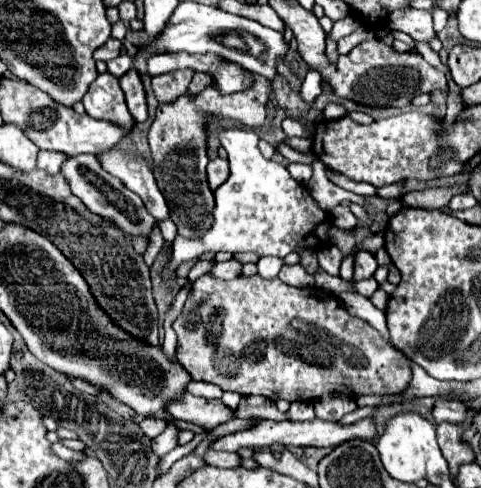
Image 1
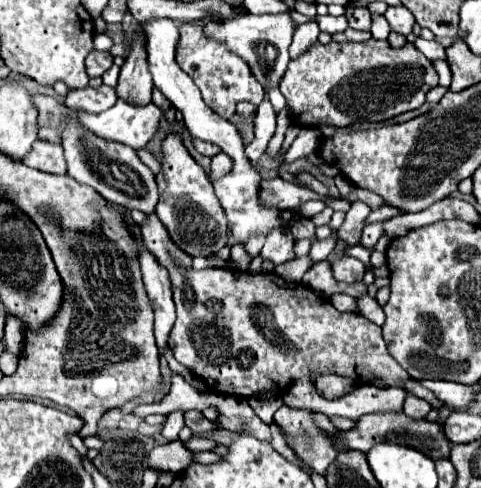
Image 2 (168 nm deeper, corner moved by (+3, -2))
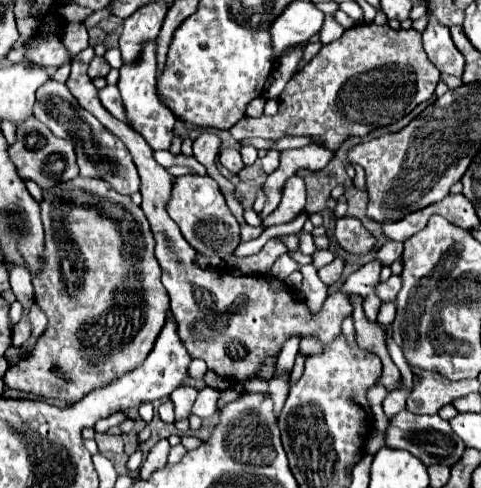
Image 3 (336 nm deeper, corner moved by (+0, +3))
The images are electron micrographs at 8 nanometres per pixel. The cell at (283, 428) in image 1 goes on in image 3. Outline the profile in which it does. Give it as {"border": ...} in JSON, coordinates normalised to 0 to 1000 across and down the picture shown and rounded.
{"border":[[[846,838],[830,842],[825,850],[817,850],[809,859],[809,871],[800,883],[800,912],[813,920],[842,920],[842,924],[859,928],[888,957],[904,953],[904,949],[921,949],[921,953],[938,957],[954,945],[954,936],[967,924],[963,904],[954,904],[954,895],[938,879],[938,871],[929,863],[921,863],[913,850],[859,850]]]}

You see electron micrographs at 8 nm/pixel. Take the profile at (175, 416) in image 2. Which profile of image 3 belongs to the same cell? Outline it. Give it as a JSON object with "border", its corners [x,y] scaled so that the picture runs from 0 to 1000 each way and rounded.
{"border":[[[372,793],[356,805],[356,822],[364,830],[364,859],[389,859],[397,850],[397,834],[410,818],[405,793]]]}

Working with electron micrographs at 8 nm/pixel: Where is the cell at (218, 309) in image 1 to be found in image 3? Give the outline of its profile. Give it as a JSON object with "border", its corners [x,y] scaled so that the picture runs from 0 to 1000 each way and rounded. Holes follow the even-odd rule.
{"border":[[[185,92],[168,109],[152,117],[148,129],[148,154],[139,162],[139,182],[148,195],[193,232],[218,264],[231,264],[268,314],[277,318],[277,330],[289,346],[293,363],[293,400],[297,400],[297,432],[310,449],[314,473],[322,482],[322,527],[339,551],[339,584],[356,609],[356,637],[372,666],[372,691],[401,736],[422,736],[439,760],[447,760],[455,773],[480,781],[509,781],[534,768],[534,760],[547,752],[551,736],[580,732],[584,711],[597,695],[609,686],[638,691],[651,686],[667,703],[688,703],[696,691],[709,686],[709,662],[717,650],[730,645],[730,621],[721,605],[692,600],[676,613],[672,629],[659,641],[647,641],[634,617],[622,617],[617,605],[605,592],[568,596],[559,572],[551,564],[484,564],[476,551],[426,551],[410,539],[410,514],[385,494],[376,482],[368,457],[347,441],[343,416],[356,400],[356,359],[343,342],[335,342],[318,326],[318,305],[306,297],[306,289],[277,268],[264,252],[231,240],[222,223],[214,223],[202,182],[181,154],[185,125],[193,121],[198,105]],[[459,645],[472,645],[459,666]]]}

